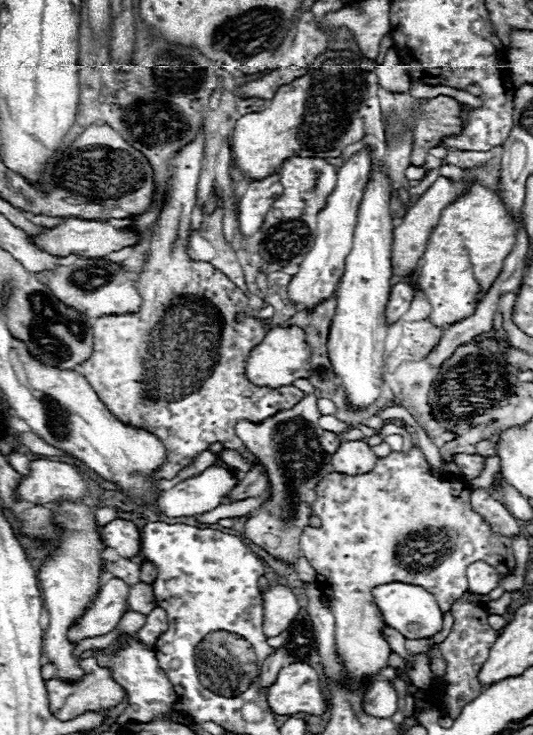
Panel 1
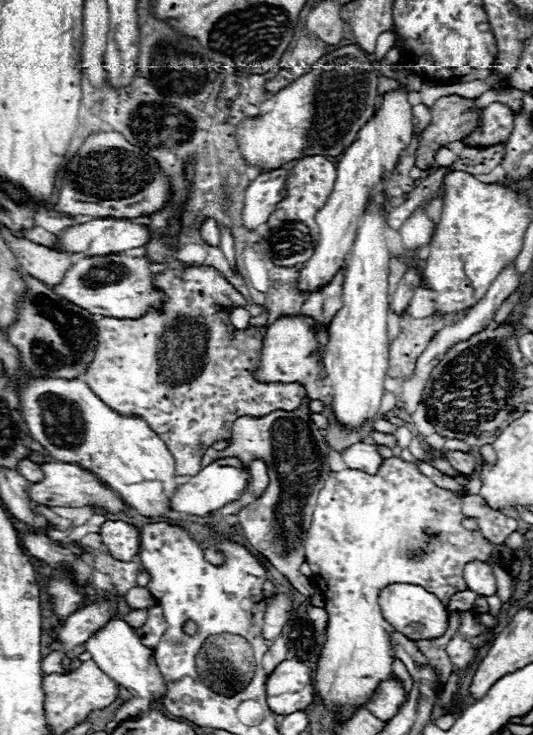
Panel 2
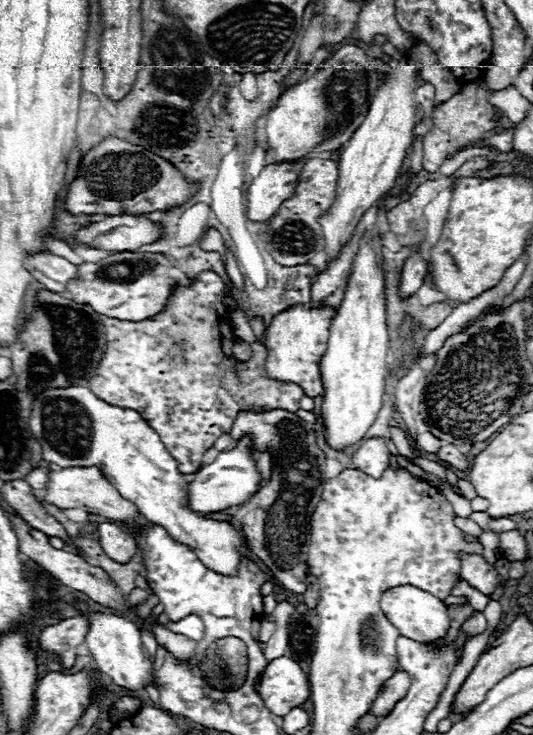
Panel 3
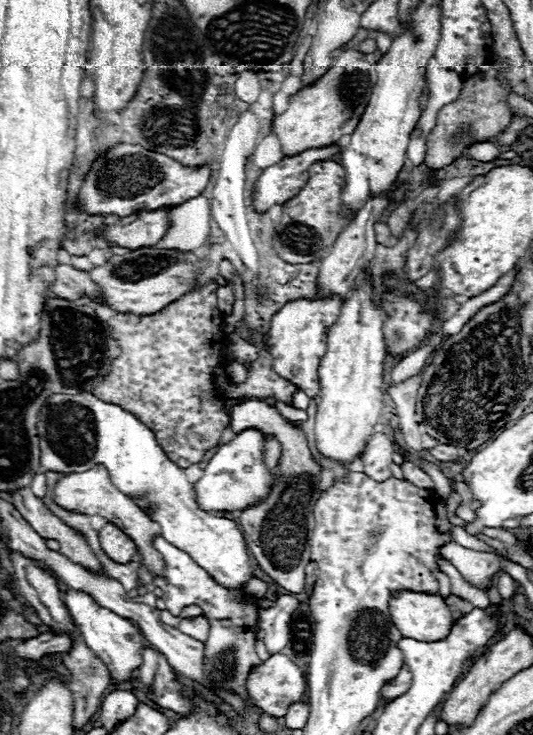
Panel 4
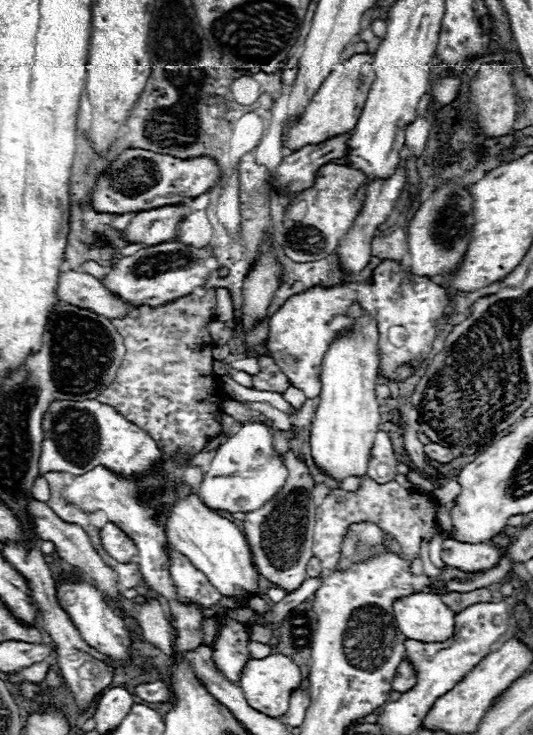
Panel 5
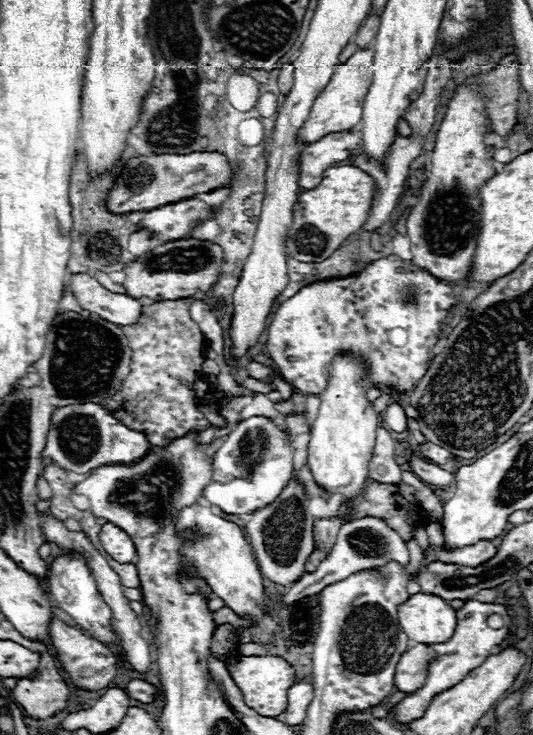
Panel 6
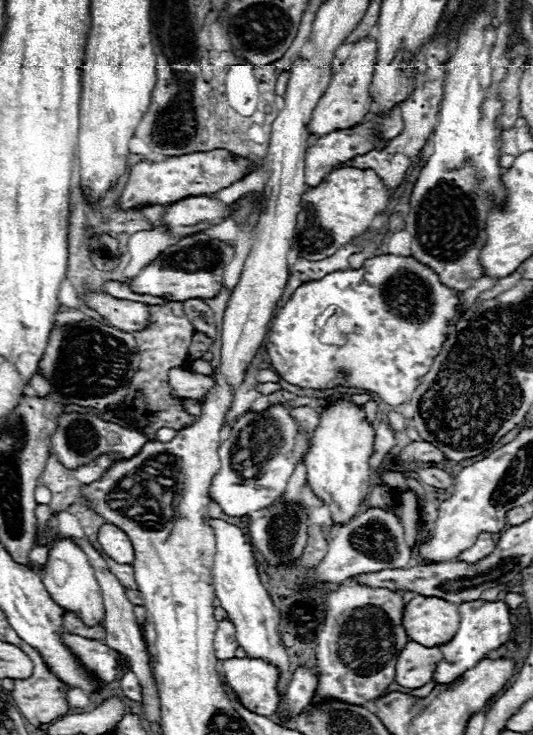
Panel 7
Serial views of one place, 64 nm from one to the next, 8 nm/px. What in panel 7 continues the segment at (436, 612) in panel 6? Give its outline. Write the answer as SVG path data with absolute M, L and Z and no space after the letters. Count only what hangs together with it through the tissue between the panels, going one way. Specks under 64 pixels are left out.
M416 596L402 612L402 626L406 634L428 648L446 644L458 630L458 606L436 596Z

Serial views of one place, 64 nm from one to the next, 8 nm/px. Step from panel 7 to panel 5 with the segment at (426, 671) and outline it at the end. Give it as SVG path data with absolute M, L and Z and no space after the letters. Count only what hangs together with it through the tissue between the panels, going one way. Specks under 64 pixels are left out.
M402 660L402 664L398 666L398 672L392 680L392 690L394 692L408 692L410 688L414 688L414 684L416 684L416 672L408 660Z

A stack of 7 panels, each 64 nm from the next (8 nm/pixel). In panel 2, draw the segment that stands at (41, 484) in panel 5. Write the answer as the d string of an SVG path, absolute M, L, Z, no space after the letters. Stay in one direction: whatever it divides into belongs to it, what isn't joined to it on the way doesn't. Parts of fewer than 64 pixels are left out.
M29 459L19 461L15 466L15 470L24 476L28 482L30 482L30 480L42 480L40 468Z

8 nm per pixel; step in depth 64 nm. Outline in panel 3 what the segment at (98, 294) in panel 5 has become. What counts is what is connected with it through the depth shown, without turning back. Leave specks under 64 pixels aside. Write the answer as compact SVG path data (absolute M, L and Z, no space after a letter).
M38 252L38 254L26 254L24 268L50 292L62 294L66 290L66 280L76 276L76 266L68 262L62 256L56 256L52 252Z

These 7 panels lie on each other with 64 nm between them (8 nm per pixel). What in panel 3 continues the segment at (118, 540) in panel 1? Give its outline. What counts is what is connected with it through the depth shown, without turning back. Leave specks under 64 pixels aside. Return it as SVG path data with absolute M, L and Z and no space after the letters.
M102 522L98 526L98 536L102 550L116 562L126 564L138 552L136 538L130 532L124 532L116 522Z

